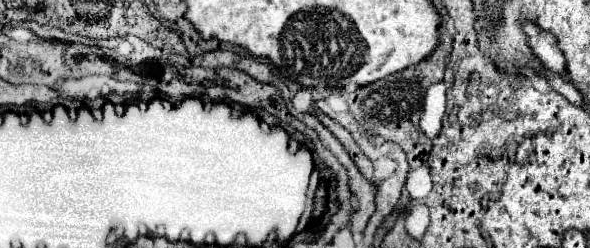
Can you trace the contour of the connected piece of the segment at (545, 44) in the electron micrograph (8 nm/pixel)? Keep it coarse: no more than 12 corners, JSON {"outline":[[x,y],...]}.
{"outline":[[533,21],[521,23],[541,65],[565,75],[565,55],[553,33]]}

